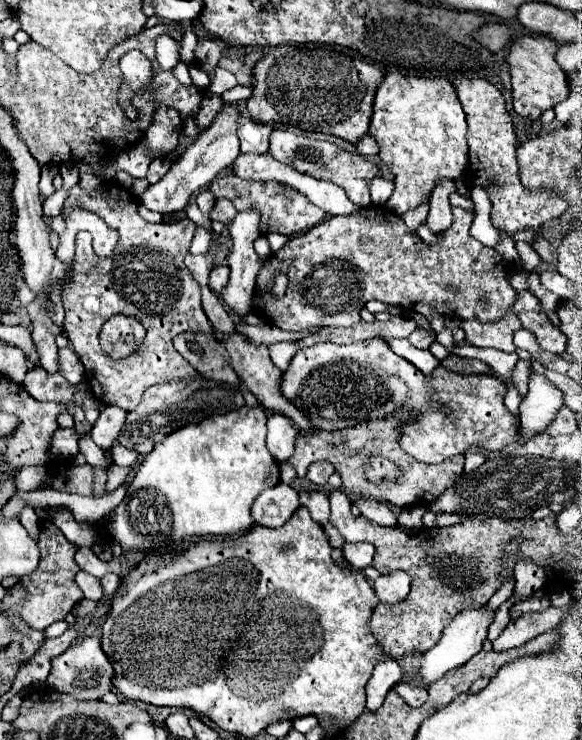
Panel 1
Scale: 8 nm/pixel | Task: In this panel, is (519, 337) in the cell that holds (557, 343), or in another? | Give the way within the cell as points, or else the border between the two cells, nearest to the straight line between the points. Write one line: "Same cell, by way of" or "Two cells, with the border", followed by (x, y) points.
Two cells, with the border (523, 327), (534, 332), (544, 352)

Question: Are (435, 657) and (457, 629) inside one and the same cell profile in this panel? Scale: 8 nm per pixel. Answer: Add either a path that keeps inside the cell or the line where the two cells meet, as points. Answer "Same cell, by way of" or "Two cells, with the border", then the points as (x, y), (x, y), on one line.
Same cell, by way of (450, 645)

